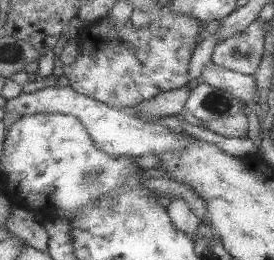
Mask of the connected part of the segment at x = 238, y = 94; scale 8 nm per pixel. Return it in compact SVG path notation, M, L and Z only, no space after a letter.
M210 61L203 67L199 77L203 83L208 83L221 92L230 92L245 105L256 108L257 81L254 76L219 67Z

